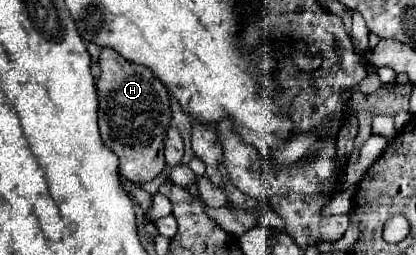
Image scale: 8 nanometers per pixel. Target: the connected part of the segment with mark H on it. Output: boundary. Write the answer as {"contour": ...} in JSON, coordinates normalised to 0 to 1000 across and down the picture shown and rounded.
{"contour":[[[269,184],[240,200],[245,294],[236,341],[236,490],[250,561],[284,608],[288,678],[317,718],[356,718],[399,655],[389,553],[409,490],[409,373],[356,263],[308,247]]]}

